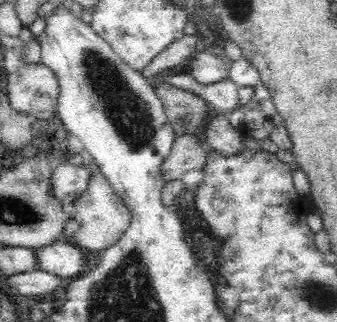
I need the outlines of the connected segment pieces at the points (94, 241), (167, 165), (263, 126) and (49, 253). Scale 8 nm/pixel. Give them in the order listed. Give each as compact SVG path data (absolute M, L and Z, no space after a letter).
M96 164L90 166L90 175L92 176L90 176L87 190L72 205L74 210L68 212L70 218L80 225L78 231L71 235L71 239L75 242L75 246L82 247L88 252L102 252L118 243L131 224L131 214Z
M182 135L175 138L171 153L163 162L164 181L181 181L192 170L204 170L207 152L210 150L200 135Z
M261 82L254 86L252 98L230 112L228 119L240 135L252 137L256 141L269 138L270 131L283 124L269 90Z
M58 240L52 246L34 249L37 269L55 274L66 279L66 276L78 276L78 272L86 266L86 258L82 248L74 248L66 244L66 240Z

